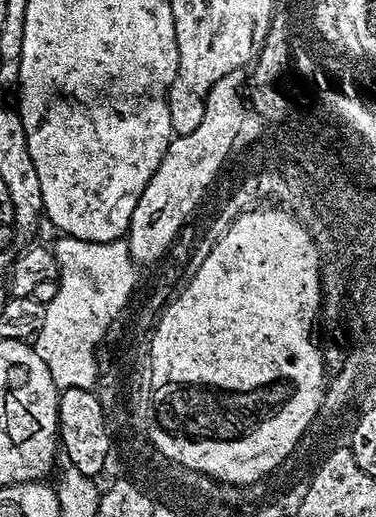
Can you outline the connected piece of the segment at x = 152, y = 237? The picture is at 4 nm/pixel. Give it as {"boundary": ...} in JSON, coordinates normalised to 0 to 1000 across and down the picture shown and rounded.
{"boundary":[[[638,145],[588,149],[566,172],[556,172],[556,188],[545,195],[545,226],[535,226],[535,242],[513,250],[513,257],[465,261],[444,284],[428,319],[407,335],[396,358],[386,358],[386,373],[375,373],[375,389],[364,389],[364,404],[354,404],[348,433],[335,451],[335,466],[354,497],[402,503],[434,485],[489,427],[497,410],[516,400],[574,323],[614,282],[614,271],[636,251],[638,224],[646,222],[636,195]]]}

